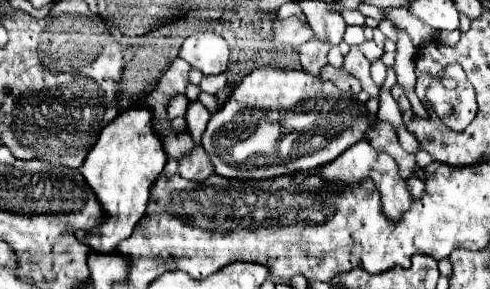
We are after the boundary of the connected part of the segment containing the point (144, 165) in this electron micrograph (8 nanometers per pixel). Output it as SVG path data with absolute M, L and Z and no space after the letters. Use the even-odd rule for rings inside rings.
M142 107L122 111L120 117L100 131L96 145L82 165L82 175L104 211L104 221L98 223L94 231L76 231L74 237L96 253L110 253L122 239L130 237L134 225L146 211L148 191L168 161L160 139L152 131L150 119L150 111Z

